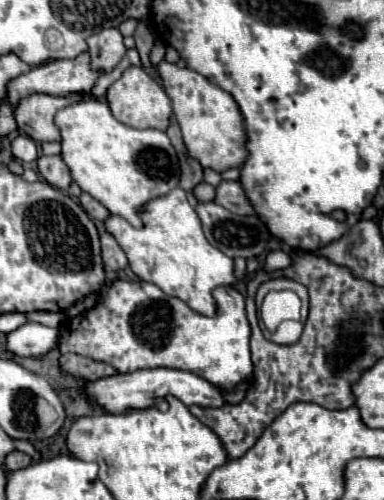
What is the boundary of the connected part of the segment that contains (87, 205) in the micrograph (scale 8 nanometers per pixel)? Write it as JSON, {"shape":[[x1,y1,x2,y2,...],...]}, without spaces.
{"shape":[[82,192,80,194,80,204,82,204,82,208,88,212,88,216,92,218,92,220,106,220,108,218,108,210,98,202,98,200,94,200,90,194,86,194,86,192]]}

